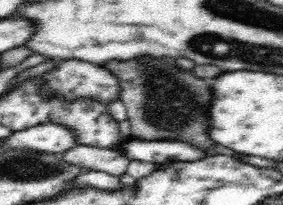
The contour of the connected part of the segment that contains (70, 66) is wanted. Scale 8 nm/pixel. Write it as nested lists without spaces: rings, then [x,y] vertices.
[[[65,60],[61,61],[60,67],[56,71],[51,71],[43,76],[39,76],[45,84],[43,84],[44,95],[61,95],[66,100],[75,100],[75,98],[95,98],[98,102],[103,102],[105,105],[109,105],[113,102],[120,100],[121,85],[119,85],[119,79],[117,75],[103,66],[93,66],[93,64],[87,64],[87,62],[81,62],[80,60]]]

